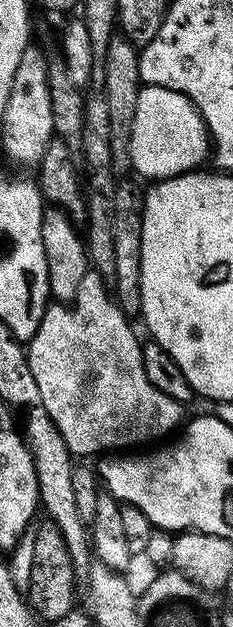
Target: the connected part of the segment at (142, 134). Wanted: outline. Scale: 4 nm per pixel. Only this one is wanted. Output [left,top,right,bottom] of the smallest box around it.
[126,87,210,182]

